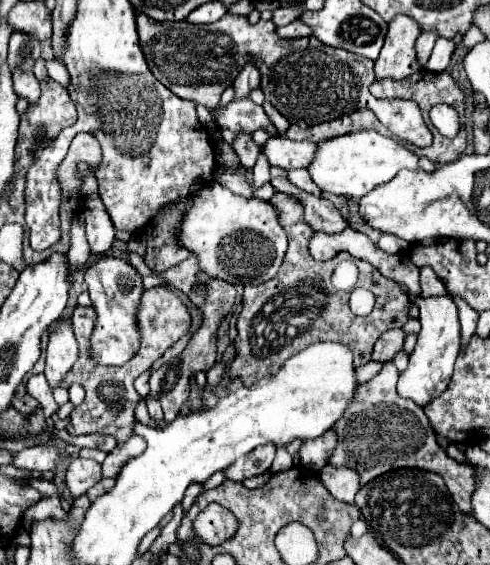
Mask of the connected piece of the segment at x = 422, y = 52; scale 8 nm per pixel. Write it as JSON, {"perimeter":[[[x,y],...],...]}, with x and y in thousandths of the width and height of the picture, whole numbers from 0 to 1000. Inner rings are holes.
{"perimeter":[[[867,55],[867,58],[855,62],[847,87],[851,87],[851,104],[855,104],[859,119],[867,119],[876,97],[880,97],[880,87],[884,87],[884,80],[888,80],[888,73],[892,73],[892,65],[896,65],[896,62],[884,58],[884,55]]]}

